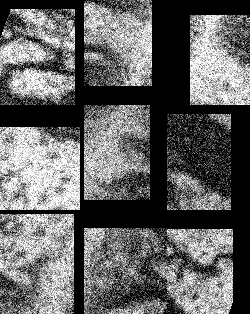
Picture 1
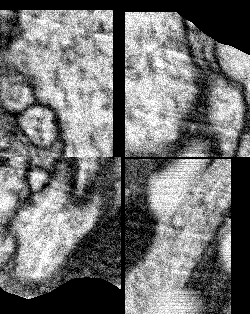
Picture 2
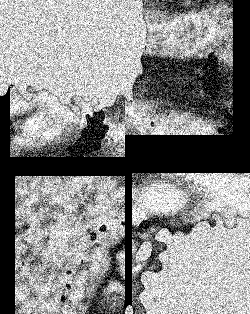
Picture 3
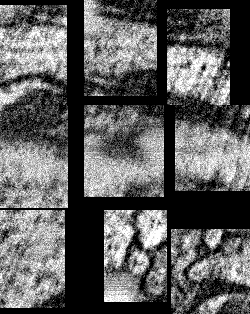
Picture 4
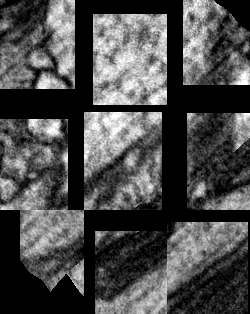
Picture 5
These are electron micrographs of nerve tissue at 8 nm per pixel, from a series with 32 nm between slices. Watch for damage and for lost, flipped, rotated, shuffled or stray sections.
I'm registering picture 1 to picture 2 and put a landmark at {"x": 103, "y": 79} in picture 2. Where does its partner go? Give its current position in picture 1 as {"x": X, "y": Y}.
{"x": 33, "y": 203}

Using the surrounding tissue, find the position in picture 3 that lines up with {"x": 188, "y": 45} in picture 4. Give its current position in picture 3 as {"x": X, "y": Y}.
{"x": 192, "y": 10}

